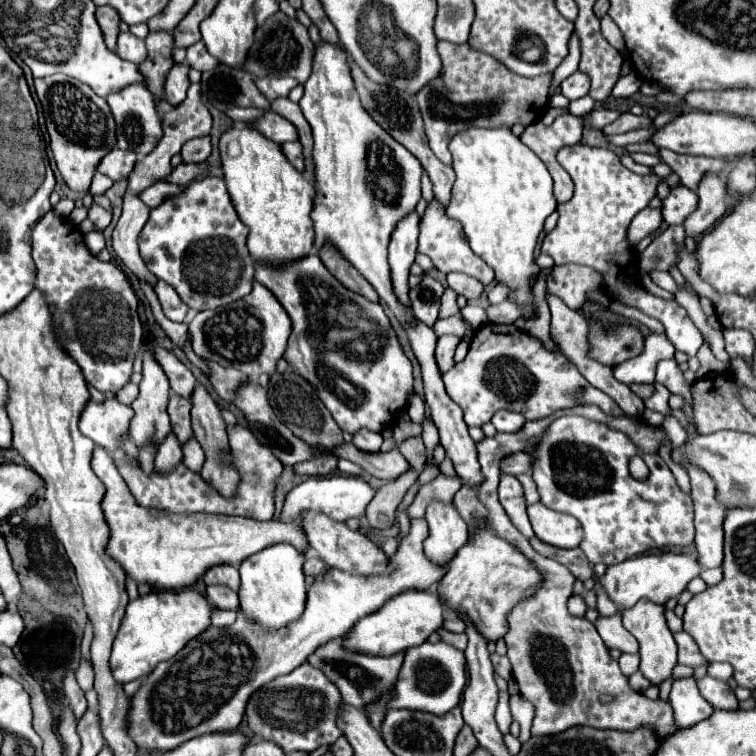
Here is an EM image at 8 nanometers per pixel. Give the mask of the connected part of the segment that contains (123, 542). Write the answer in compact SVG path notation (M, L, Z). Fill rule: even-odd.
M102 447L94 449L92 471L96 477L102 477L106 487L102 499L110 529L106 555L120 563L126 575L138 585L148 583L160 589L184 589L194 585L214 565L240 565L252 553L276 543L290 543L302 553L308 551L306 533L298 523L226 519L226 515L170 515L168 511L150 511L150 507L142 507L126 487L112 455Z

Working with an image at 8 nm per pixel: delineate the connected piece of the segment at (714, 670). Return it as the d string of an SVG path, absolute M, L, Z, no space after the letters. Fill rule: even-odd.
M710 663L708 665L708 675L718 677L722 681L728 681L734 675L734 669L728 663Z

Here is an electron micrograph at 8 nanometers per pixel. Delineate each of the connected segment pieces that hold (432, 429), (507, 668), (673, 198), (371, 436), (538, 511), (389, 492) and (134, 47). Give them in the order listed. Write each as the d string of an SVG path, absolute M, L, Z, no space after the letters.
M424 417L422 421L422 439L428 449L428 461L432 461L432 449L438 445L438 429L430 417Z
M498 657L498 663L496 663L494 671L496 671L500 677L504 677L506 681L510 681L510 679L512 679L512 665L510 665L508 657Z
M676 185L662 201L662 217L668 225L678 225L694 213L694 207L698 207L698 195L684 185Z
M360 429L360 431L354 435L354 445L356 445L360 451L380 451L382 435L380 435L380 433L372 433L372 431L368 431L368 429Z
M540 501L528 507L528 517L536 537L552 547L574 549L582 541L582 527L574 517L552 511Z
M412 469L408 473L404 473L400 479L392 481L392 483L384 483L374 499L368 503L366 509L366 521L372 529L380 529L384 531L386 527L392 527L396 521L396 509L404 497L404 493L408 491L408 487L414 483L414 479L418 477L418 473Z
M130 31L118 35L118 49L116 51L118 51L118 55L122 59L132 61L136 65L140 65L146 59L146 55L148 55L144 41L138 39L138 37L134 37Z

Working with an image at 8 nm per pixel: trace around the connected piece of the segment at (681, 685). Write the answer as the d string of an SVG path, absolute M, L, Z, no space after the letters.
M694 677L674 681L670 691L670 703L674 709L674 719L678 729L692 727L714 711L714 707L700 695Z

